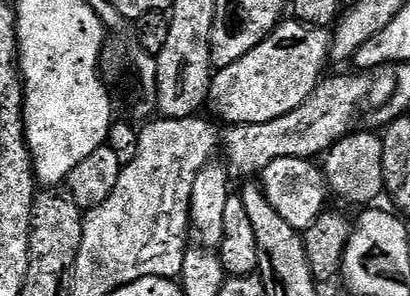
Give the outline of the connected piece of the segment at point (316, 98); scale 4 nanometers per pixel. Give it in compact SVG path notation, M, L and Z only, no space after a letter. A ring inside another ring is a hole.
M326 75L313 93L295 110L291 110L291 114L283 114L283 118L275 118L271 122L235 124L226 127L225 156L229 159L228 167L234 173L237 171L241 176L249 176L245 178L253 178L261 174L264 168L276 159L310 159L328 152L338 140L349 135L356 125L353 123L361 112L361 103L368 98L372 88L374 105L380 106L386 103L392 95L393 80L390 75L375 81L374 84L365 77L368 75L353 75L357 76Z

